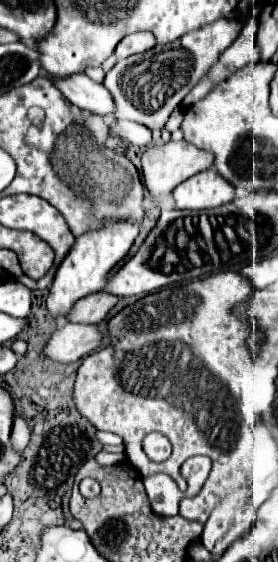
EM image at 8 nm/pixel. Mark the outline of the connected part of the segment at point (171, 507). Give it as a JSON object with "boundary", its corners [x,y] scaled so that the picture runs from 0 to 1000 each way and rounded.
{"boundary":[[[561,842],[518,852],[518,863],[540,899],[568,916],[608,920],[644,913],[644,895],[662,877],[612,847]]]}

